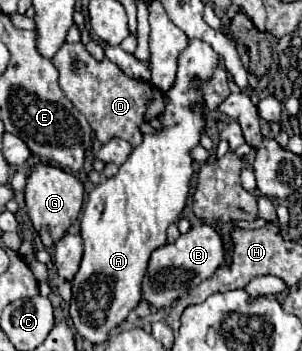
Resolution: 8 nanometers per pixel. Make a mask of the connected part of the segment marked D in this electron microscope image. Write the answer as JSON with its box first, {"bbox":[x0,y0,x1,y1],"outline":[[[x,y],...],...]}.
{"bbox":[53,42,163,146],"outline":[[[81,42],[65,44],[53,56],[59,70],[59,84],[73,106],[89,120],[99,142],[109,142],[111,138],[123,138],[131,146],[141,144],[139,126],[163,112],[163,92],[149,82],[127,78],[115,64],[107,58],[97,62]]]}

